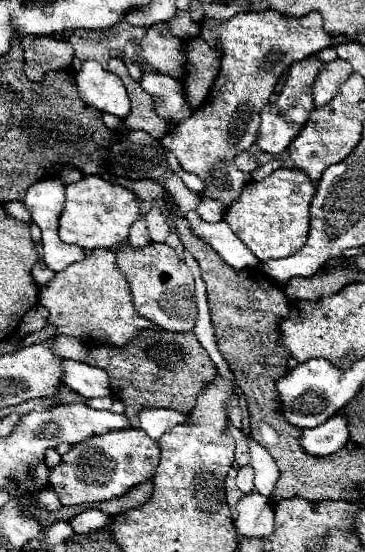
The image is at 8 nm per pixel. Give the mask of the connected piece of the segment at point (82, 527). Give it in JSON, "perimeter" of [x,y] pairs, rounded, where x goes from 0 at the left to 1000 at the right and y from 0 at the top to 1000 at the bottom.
{"perimeter":[[[238,922],[238,926],[216,929],[200,940],[189,944],[189,951],[200,955],[200,962],[205,966],[238,966],[244,969],[244,966],[282,957],[307,940],[307,935],[268,922]]]}

